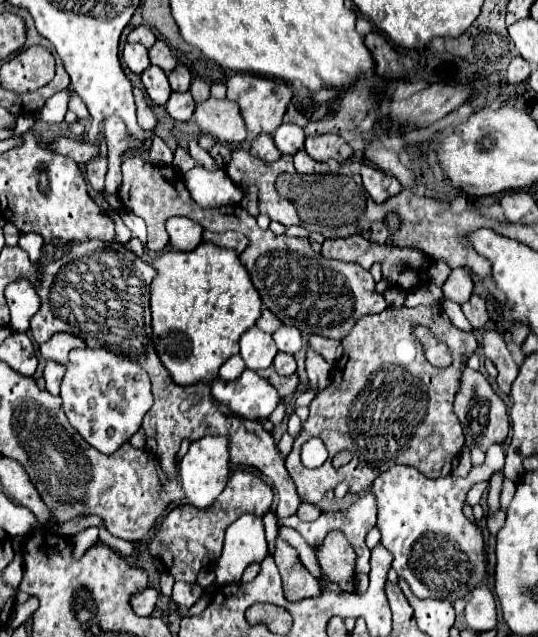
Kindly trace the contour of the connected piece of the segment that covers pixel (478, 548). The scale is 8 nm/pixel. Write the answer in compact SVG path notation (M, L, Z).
M495 443L487 449L485 463L473 467L465 479L429 479L411 465L395 465L373 481L369 491L377 501L381 545L393 555L393 569L407 581L415 597L453 603L467 599L467 595L487 579L483 529L463 515L463 503L467 489L503 469L503 461L503 443Z

